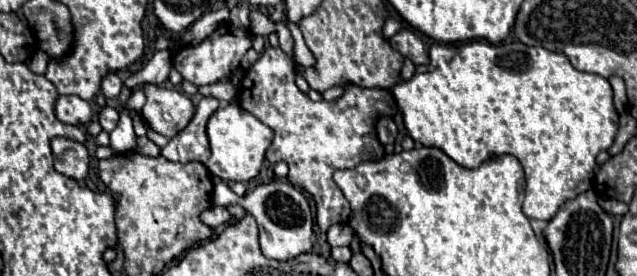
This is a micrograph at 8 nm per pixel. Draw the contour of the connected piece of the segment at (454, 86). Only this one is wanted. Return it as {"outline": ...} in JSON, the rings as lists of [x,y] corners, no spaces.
{"outline":[[[487,42],[435,44],[429,56],[429,66],[419,66],[411,80],[391,88],[403,112],[405,128],[417,144],[439,148],[465,168],[477,168],[483,160],[497,154],[515,156],[523,164],[527,178],[523,200],[523,214],[527,218],[551,220],[567,200],[591,188],[595,158],[613,144],[619,126],[609,80],[575,70],[565,54],[549,52],[541,46],[525,46],[523,42],[499,46]]]}

